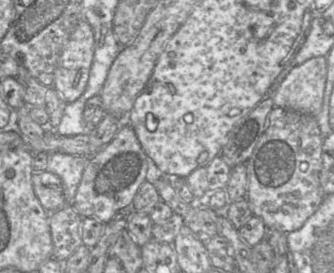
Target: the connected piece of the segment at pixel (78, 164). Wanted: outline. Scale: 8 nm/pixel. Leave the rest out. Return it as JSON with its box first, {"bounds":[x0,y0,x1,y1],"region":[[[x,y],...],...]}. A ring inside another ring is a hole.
{"bounds":[46,153,89,203],"region":[[[48,153],[46,171],[56,174],[62,181],[65,198],[71,203],[89,157],[66,153]]]}

